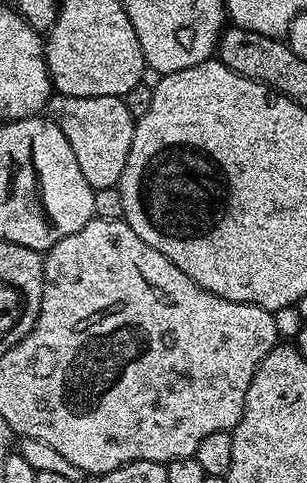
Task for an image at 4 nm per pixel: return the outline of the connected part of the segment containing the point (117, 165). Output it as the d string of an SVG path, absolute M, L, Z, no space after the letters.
M54 92L47 106L47 117L59 127L59 131L63 131L67 143L71 143L79 171L83 171L83 179L87 179L93 190L114 187L120 182L127 163L127 151L131 151L135 124L122 98L72 97Z

